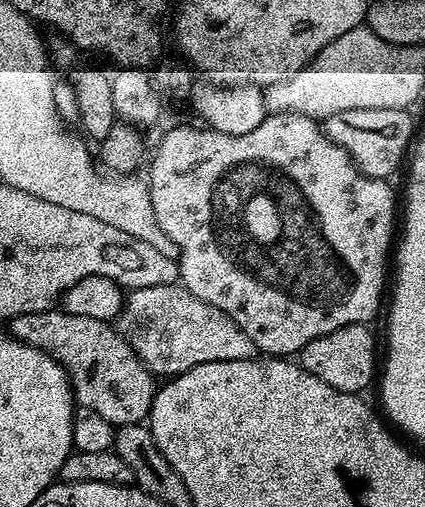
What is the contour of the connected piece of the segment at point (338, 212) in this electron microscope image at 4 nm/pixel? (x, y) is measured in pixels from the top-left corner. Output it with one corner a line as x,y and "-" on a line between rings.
284,111
278,115
266,114
265,120
259,126
243,136
231,136
227,133
217,132
212,129
204,129
200,131
197,127
173,127
161,140
157,143
157,148
152,148
151,158
148,160
149,175
147,174
147,182
151,195
152,208
155,209
156,220
159,223
163,233
167,233
178,246
179,256
177,258
177,273
179,276
180,286
185,287
195,297
199,297
199,301
207,301
207,305
215,305
215,309
223,309
223,313
227,313
227,317
231,317
231,321
235,321
235,325
239,325
239,329
243,329
243,333
247,333
247,337
251,337
251,341
255,341
258,352
265,357
293,357
301,352
303,345
307,345
307,341
315,341
315,337
323,337
327,333
335,333
335,329
339,329
343,325
355,325
356,323
368,324
369,319
373,319
377,315
377,310
381,307
381,294
386,294
387,283
385,287
385,266
391,263
391,248
395,243
395,231
393,235
393,222
399,219
399,199
393,196
392,182
384,179
376,179
370,175
364,175
355,165
353,158
349,156
343,148
335,145
335,141
328,139
324,133
322,124
316,119
300,115
299,113
291,113

